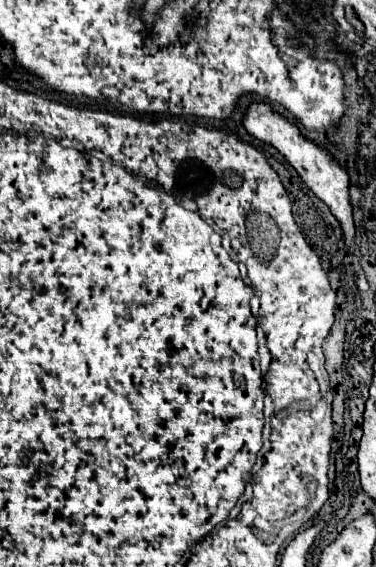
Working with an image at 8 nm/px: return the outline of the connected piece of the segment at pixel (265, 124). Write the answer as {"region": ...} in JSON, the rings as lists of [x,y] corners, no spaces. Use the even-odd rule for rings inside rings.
{"region":[[[251,103],[245,113],[243,113],[243,125],[245,129],[265,141],[271,143],[301,175],[303,183],[317,195],[321,197],[321,201],[325,201],[331,209],[331,213],[339,219],[341,227],[343,227],[343,235],[345,235],[345,243],[349,247],[353,247],[353,239],[355,239],[355,227],[353,227],[353,215],[351,215],[351,201],[349,201],[349,175],[347,171],[335,161],[333,153],[325,147],[315,145],[313,141],[309,141],[295,123],[291,123],[289,119],[281,117],[277,111],[271,109],[271,105],[267,103]]]}

